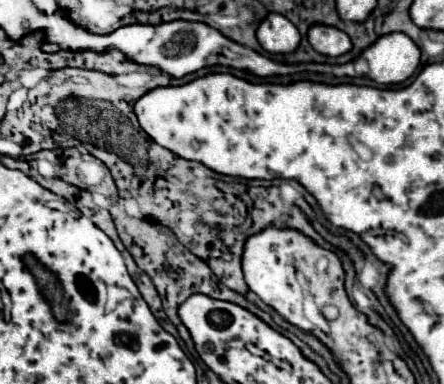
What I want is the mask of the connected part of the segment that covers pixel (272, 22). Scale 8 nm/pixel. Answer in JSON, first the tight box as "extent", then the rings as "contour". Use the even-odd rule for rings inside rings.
{"extent":[257,13,299,53],"contour":[[[267,13],[267,17],[257,27],[257,39],[269,53],[291,53],[299,45],[299,31],[277,13]]]}

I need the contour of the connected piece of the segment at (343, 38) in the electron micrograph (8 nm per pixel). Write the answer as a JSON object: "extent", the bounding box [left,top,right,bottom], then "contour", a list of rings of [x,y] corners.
{"extent":[307,25,351,57],"contour":[[[313,25],[307,33],[307,39],[315,51],[331,57],[343,55],[351,49],[349,37],[341,29],[329,25]]]}

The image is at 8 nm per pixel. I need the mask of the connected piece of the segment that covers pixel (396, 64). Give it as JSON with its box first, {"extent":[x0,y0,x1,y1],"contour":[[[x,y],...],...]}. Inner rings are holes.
{"extent":[361,33,419,85],"contour":[[[405,33],[381,35],[361,57],[369,63],[369,77],[375,83],[389,85],[409,79],[419,65],[419,47]]]}

